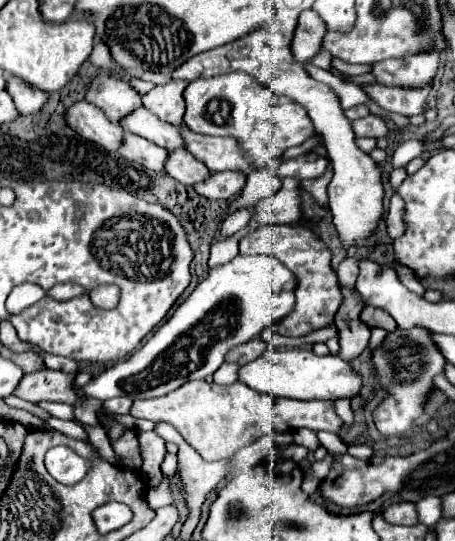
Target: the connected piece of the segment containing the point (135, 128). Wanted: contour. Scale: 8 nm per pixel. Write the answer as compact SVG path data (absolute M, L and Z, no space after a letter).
M136 108L130 116L126 116L126 120L120 120L118 124L124 130L128 130L136 136L142 136L166 150L174 150L174 148L184 146L180 134L178 134L178 126L158 120L158 116L150 114L146 108Z

